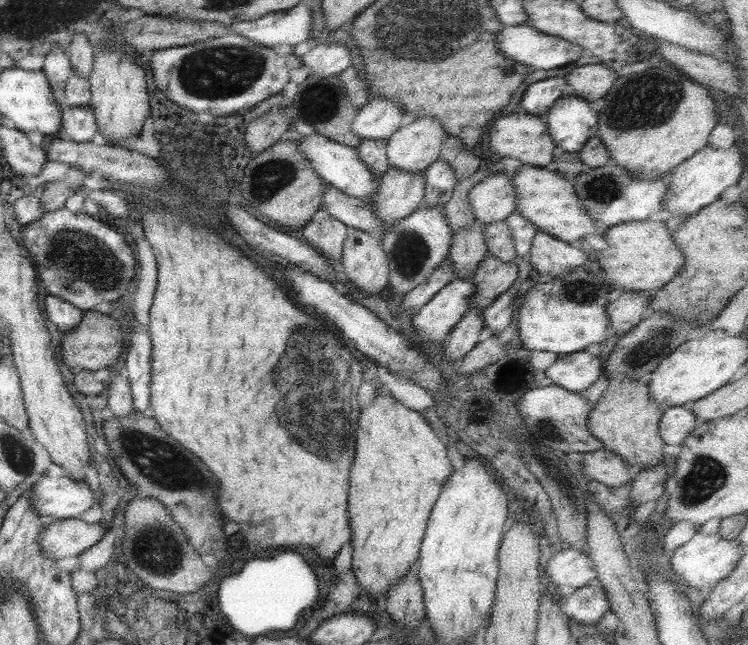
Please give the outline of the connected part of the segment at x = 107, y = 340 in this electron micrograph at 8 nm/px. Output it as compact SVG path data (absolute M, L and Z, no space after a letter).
M83 312L81 322L62 334L60 347L62 361L73 371L71 386L87 399L97 396L103 388L106 388L106 382L97 382L93 377L92 371L99 368L112 368L115 361L123 350L123 334L121 334L121 324L109 315L95 312Z

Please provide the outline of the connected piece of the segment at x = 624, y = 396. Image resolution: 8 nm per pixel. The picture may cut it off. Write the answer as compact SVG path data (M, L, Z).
M613 376L608 379L605 390L587 414L587 427L589 433L601 443L601 448L615 453L629 465L633 478L639 471L655 466L662 460L664 442L659 438L658 431L661 414L657 403L649 397L646 378Z

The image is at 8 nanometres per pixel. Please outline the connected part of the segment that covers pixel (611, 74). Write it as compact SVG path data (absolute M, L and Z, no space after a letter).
M601 64L579 66L564 76L566 84L573 88L575 96L591 104L607 94L607 90L613 86L616 79L615 71Z

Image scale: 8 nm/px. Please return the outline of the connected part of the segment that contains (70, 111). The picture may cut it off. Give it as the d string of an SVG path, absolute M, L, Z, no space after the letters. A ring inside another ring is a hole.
M89 106L63 109L60 128L69 136L70 141L76 143L90 141L97 132L95 118Z

